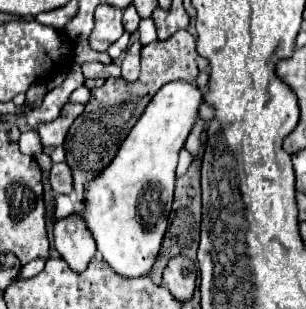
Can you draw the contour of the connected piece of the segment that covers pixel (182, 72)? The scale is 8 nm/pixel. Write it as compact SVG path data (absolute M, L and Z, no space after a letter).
M180 30L170 36L166 42L152 42L142 48L142 72L140 78L132 84L120 80L106 80L104 86L92 90L92 100L84 108L84 112L70 126L70 132L64 140L66 162L74 174L74 190L80 204L86 202L84 186L94 180L116 156L116 150L130 134L132 126L142 116L144 108L152 100L152 96L172 80L196 80L202 70L208 70L210 62L196 52L196 38L188 30Z

